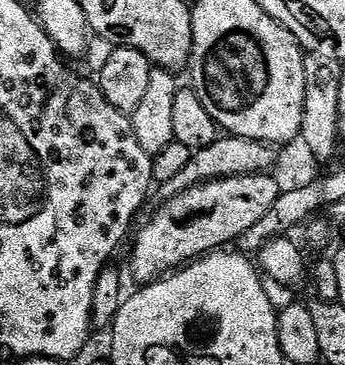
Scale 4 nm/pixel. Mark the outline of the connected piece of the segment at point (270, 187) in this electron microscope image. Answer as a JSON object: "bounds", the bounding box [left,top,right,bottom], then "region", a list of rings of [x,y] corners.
{"bounds":[131,172,279,284],"region":[[[267,172],[216,180],[176,193],[136,240],[135,259],[131,262],[132,276],[139,284],[157,282],[184,264],[226,247],[223,246],[226,242],[235,242],[238,238],[240,241],[274,208],[279,196],[278,184]]]}

